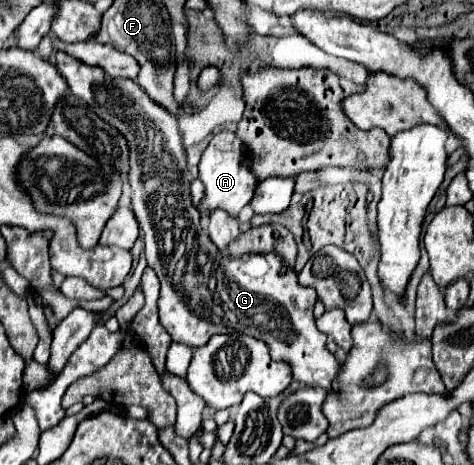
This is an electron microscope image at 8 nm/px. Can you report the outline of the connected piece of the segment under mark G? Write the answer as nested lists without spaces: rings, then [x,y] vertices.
[[[55,51],[53,59],[55,59],[53,63],[57,71],[67,79],[71,93],[87,101],[87,105],[101,119],[117,127],[129,141],[129,149],[131,149],[129,183],[133,191],[131,203],[133,203],[137,221],[145,231],[147,263],[161,281],[161,295],[157,303],[159,323],[165,327],[171,339],[177,343],[185,343],[189,347],[201,347],[211,339],[211,335],[231,333],[235,329],[239,333],[265,341],[271,349],[273,361],[285,361],[291,365],[293,381],[307,387],[327,387],[329,393],[337,393],[333,391],[333,379],[341,371],[341,363],[325,347],[327,337],[315,329],[313,305],[317,301],[317,293],[311,287],[301,287],[297,283],[297,273],[289,269],[277,253],[265,253],[265,255],[253,253],[241,259],[231,259],[221,255],[217,247],[211,243],[211,239],[207,237],[207,233],[199,227],[199,219],[197,219],[199,213],[193,207],[191,195],[189,195],[187,161],[181,149],[177,119],[165,107],[155,105],[155,101],[135,81],[113,79],[103,69],[85,65],[75,57],[69,57],[69,53]]]

